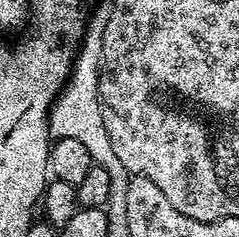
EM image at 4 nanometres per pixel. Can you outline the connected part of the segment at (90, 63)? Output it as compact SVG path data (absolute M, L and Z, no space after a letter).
M104 18L88 20L85 37L73 61L73 71L69 75L69 81L57 96L52 111L49 112L49 134L53 139L75 137L75 141L83 141L83 145L87 145L87 153L91 153L94 164L113 165L117 163L117 158L115 149L111 149L111 137L107 137L107 125L103 125L103 107L99 93L101 38L104 29Z

